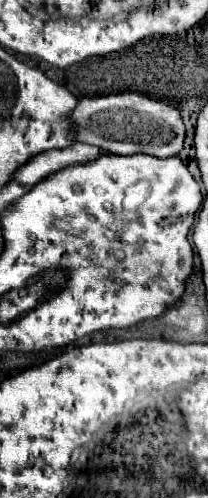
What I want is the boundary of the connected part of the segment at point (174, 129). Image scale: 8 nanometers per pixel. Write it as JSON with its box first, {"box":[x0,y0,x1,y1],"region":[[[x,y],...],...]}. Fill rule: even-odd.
{"box":[72,92,186,158],"region":[[[138,92],[110,94],[102,98],[80,98],[80,104],[72,112],[74,122],[80,126],[78,142],[94,144],[110,150],[112,154],[150,154],[168,158],[180,154],[186,140],[186,126],[178,106],[152,100]]]}

